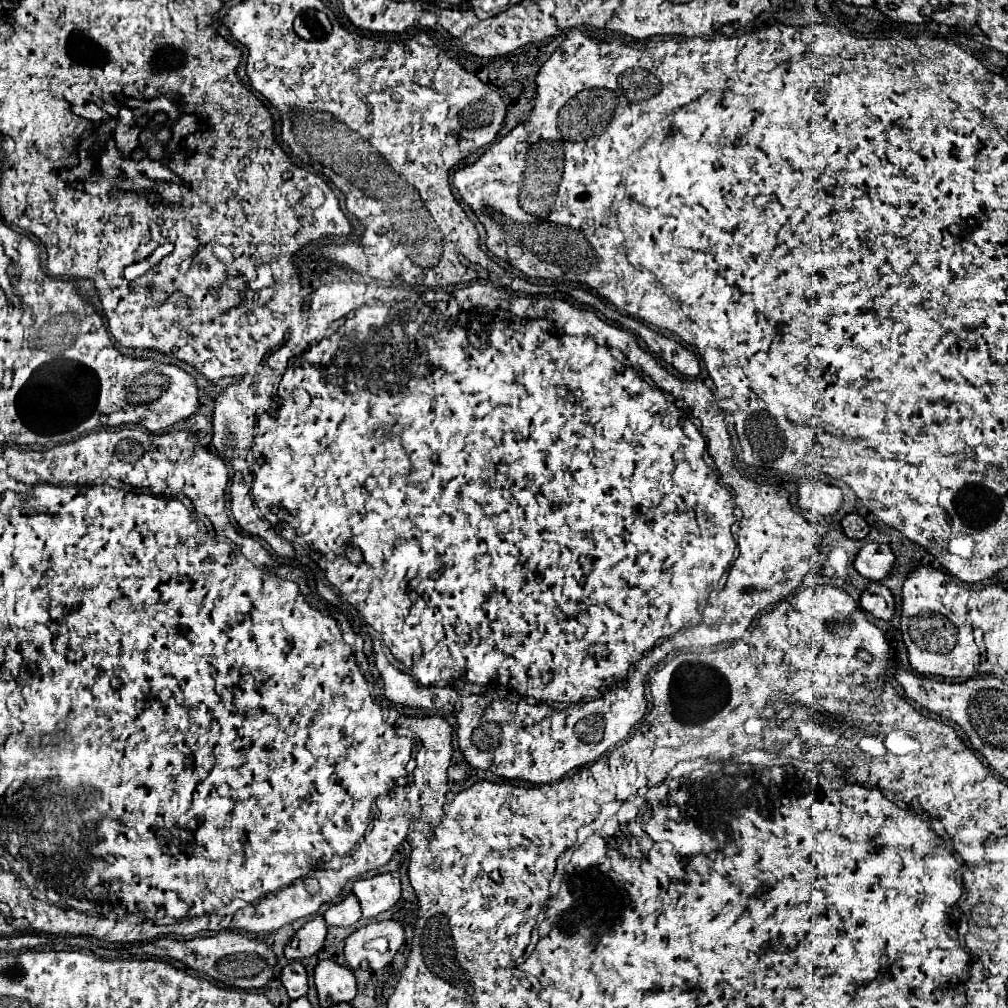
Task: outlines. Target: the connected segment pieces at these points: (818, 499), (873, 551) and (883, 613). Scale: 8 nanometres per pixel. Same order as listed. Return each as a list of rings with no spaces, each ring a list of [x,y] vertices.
[[[807,479],[798,485],[798,506],[805,511],[831,517],[839,511],[841,501],[841,489],[821,479]]]
[[[867,543],[855,559],[855,569],[871,581],[885,579],[893,569],[893,565],[895,565],[895,555],[889,549],[889,545],[883,543]]]
[[[871,583],[861,595],[861,607],[873,617],[889,621],[895,613],[895,599],[893,599],[893,593],[885,585]]]

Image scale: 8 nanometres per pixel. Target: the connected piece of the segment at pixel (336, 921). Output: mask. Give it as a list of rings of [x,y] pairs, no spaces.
[[[349,895],[343,903],[335,903],[325,911],[327,925],[349,927],[361,919],[361,905],[355,895]]]

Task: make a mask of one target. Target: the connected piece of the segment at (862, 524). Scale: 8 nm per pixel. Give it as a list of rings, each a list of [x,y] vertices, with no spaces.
[[[857,513],[845,515],[843,521],[841,521],[841,527],[843,527],[843,531],[845,531],[845,535],[849,539],[865,539],[869,535],[867,521],[861,515],[857,515]]]

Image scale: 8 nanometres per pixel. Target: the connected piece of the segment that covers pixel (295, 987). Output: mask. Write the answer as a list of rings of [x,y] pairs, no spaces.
[[[293,961],[287,967],[283,967],[281,981],[283,981],[283,985],[285,985],[291,999],[299,999],[299,997],[307,995],[307,989],[309,989],[307,971],[299,961]]]

